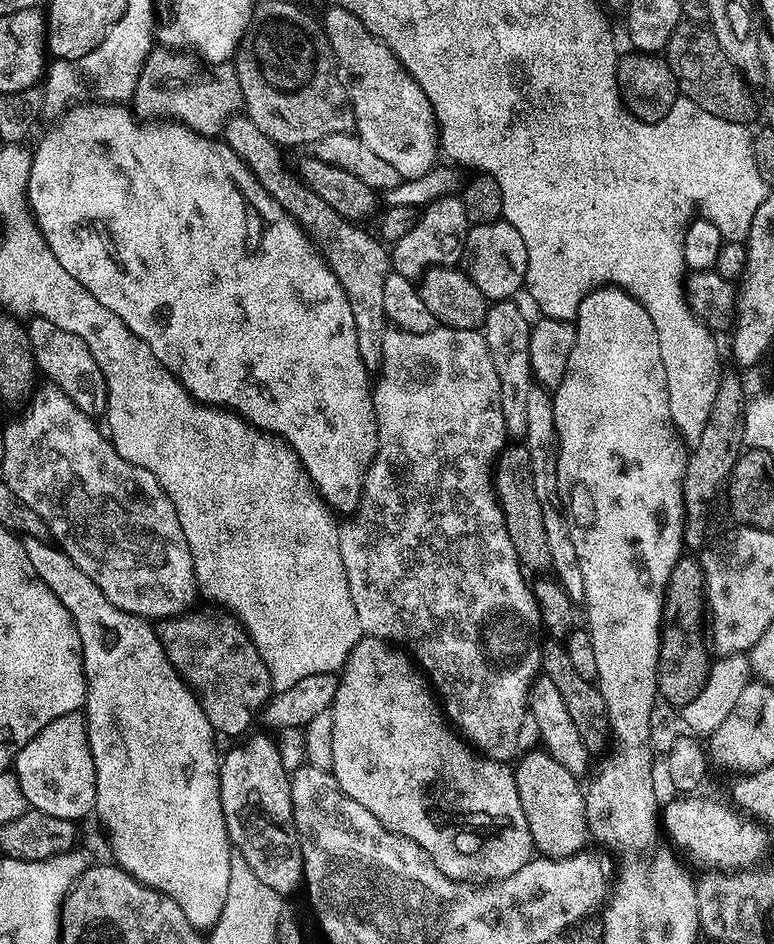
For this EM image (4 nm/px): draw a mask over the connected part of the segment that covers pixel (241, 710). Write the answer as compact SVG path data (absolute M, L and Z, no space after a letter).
M208 606L205 612L196 611L189 610L179 616L169 616L159 621L155 625L156 637L162 642L162 650L166 650L166 658L172 663L176 673L196 693L197 705L206 714L213 733L221 737L243 737L249 731L247 728L251 726L252 719L261 715L268 697L274 692L266 662L262 662L262 654L258 654L247 630L231 612L219 606Z

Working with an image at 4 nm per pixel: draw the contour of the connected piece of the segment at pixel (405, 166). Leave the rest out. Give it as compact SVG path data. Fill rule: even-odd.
M329 6L329 8L325 10L324 16L322 15L322 23L324 25L324 32L327 34L328 41L332 47L332 53L336 55L336 63L341 73L346 77L348 99L352 106L352 113L356 119L355 135L359 136L362 142L366 142L366 146L370 146L370 150L374 150L374 154L378 154L378 158L382 158L382 162L390 162L390 166L394 166L394 170L398 170L401 181L421 178L432 168L437 167L438 161L436 161L436 152L438 156L438 149L440 148L440 127L436 125L436 115L432 109L432 104L428 101L428 95L420 89L418 82L414 82L414 78L406 71L399 58L397 58L373 32L368 31L366 25L350 10Z

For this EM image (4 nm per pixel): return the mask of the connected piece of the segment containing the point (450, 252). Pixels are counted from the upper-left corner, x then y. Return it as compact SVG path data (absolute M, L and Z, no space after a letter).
M456 194L440 195L436 200L425 204L412 223L412 229L391 245L391 271L416 282L427 268L437 268L439 264L459 265L464 258L464 243L469 227L470 221L463 199Z

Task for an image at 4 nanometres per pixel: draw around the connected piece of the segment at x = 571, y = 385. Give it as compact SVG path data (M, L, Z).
M598 287L585 298L578 306L576 311L576 337L574 338L574 350L570 350L570 358L566 362L566 374L562 378L562 382L552 392L552 405L554 406L554 426L558 430L558 490L560 491L560 500L564 503L564 510L568 513L568 519L572 525L572 537L574 538L574 551L578 554L578 566L582 566L582 582L586 582L586 594L582 601L583 607L588 607L588 621L586 627L592 645L594 646L594 658L596 659L596 678L595 683L598 685L602 698L606 702L606 710L608 711L608 727L610 729L610 747L607 749L604 761L596 768L596 773L592 776L592 781L586 784L586 791L584 793L584 801L586 802L586 818L588 819L588 830L593 841L601 840L602 843L614 848L618 855L629 856L632 860L640 860L643 856L648 856L652 852L652 847L656 844L656 835L661 835L662 832L662 800L656 797L656 780L652 777L652 758L654 758L654 751L650 742L650 714L651 708L655 706L658 701L658 693L656 691L656 667L658 666L658 658L660 657L660 630L664 618L664 589L668 587L668 579L672 573L672 568L676 565L677 560L682 555L682 549L685 547L684 543L684 471L686 470L686 462L688 461L689 449L684 443L684 439L677 432L676 427L672 425L672 418L670 416L670 402L668 401L668 387L666 386L666 374L662 366L662 354L658 350L658 336L656 334L656 327L654 326L650 314L641 306L639 301L635 299L629 292L625 292L623 288L613 287L611 290L605 290L603 287Z

